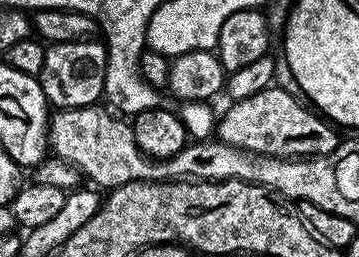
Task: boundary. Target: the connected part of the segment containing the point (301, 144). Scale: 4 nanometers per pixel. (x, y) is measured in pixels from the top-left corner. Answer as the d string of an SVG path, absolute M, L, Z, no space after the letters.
M278 87L262 89L257 95L249 95L249 99L231 101L228 106L217 121L218 140L224 141L226 145L244 149L246 153L257 153L260 157L320 157L336 149L341 140L340 134L335 134L336 130L314 108L304 104L295 93L286 93Z

